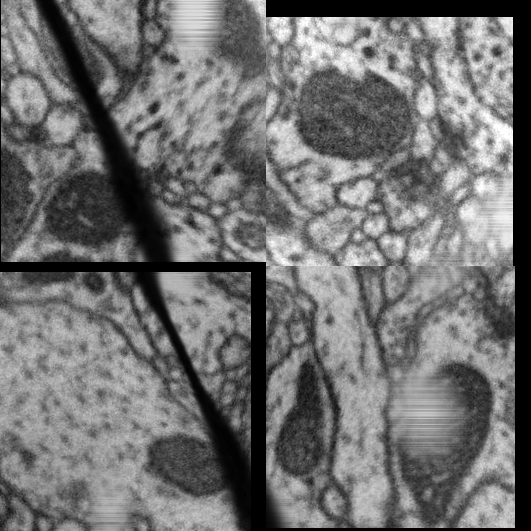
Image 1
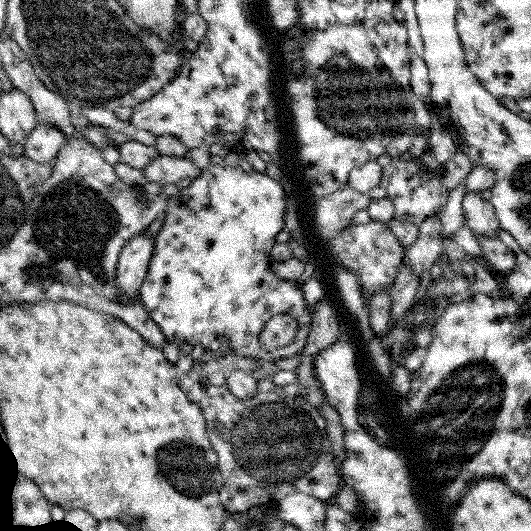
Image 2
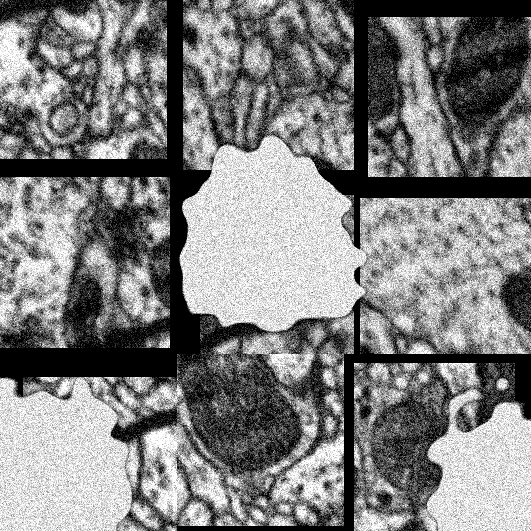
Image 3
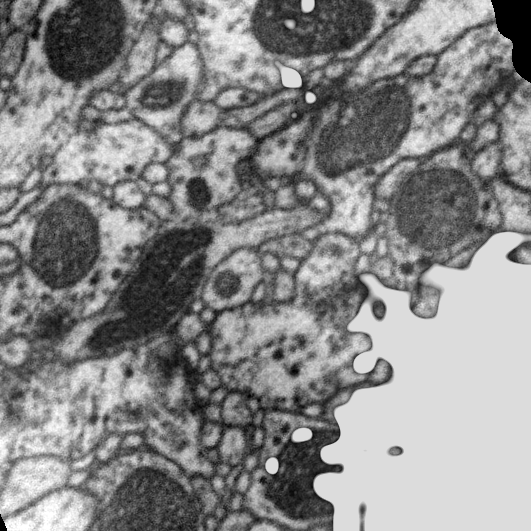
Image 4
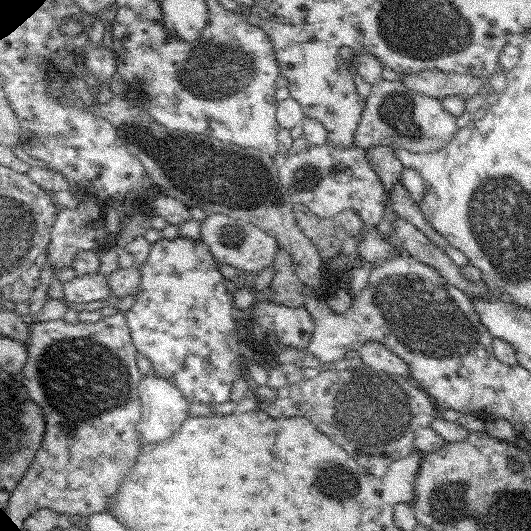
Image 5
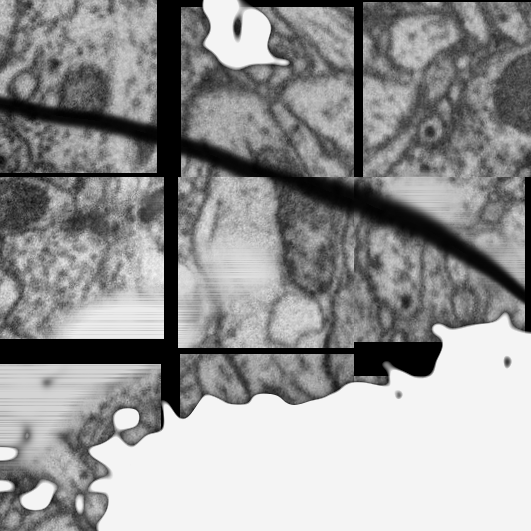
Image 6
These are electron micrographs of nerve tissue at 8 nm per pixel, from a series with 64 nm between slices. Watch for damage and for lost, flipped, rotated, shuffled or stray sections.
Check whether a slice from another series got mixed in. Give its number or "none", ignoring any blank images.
6

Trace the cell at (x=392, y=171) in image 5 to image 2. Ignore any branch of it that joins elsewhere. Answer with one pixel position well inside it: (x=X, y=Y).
(x=423, y=254)

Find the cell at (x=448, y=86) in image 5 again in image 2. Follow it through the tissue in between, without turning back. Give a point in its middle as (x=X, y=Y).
(x=480, y=215)

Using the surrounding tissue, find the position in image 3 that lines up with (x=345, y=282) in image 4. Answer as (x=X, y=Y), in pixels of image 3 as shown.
(x=25, y=114)

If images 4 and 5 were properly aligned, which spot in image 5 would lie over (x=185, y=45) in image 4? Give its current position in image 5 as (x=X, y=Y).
(x=450, y=120)

